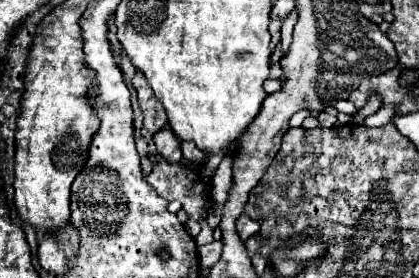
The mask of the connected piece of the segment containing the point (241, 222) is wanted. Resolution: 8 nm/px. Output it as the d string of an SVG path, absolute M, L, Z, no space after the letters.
M244 213L236 219L236 231L238 231L238 235L240 235L242 241L246 241L248 237L252 237L258 229L260 229L258 221L252 221L252 219L250 219L248 215L244 215Z

